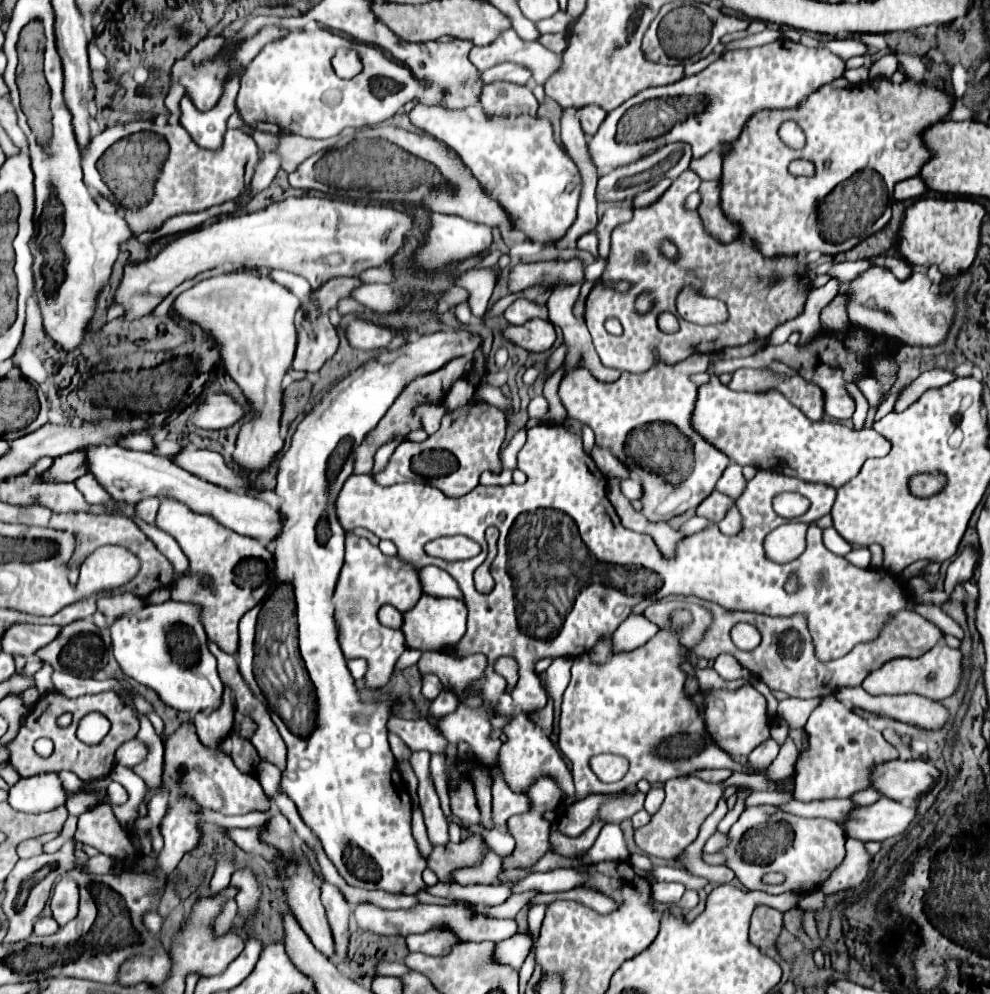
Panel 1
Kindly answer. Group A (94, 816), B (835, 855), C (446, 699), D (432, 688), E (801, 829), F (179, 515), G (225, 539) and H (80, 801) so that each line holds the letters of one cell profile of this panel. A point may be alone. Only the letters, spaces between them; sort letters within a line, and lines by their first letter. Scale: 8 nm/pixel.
A
B E
C
D
F G
H

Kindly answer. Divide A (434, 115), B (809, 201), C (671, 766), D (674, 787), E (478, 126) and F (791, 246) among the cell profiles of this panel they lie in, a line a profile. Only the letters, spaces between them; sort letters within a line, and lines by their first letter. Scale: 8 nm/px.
A E
B F
C
D

